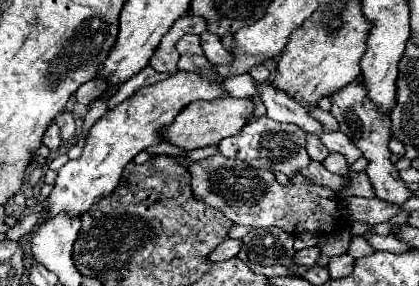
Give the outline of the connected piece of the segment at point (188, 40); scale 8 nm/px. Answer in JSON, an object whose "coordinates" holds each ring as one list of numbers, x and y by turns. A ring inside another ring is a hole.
{"coordinates":[[186,34,180,38,180,42,176,44,176,50,180,54,202,54,200,48,200,38,196,34]]}

